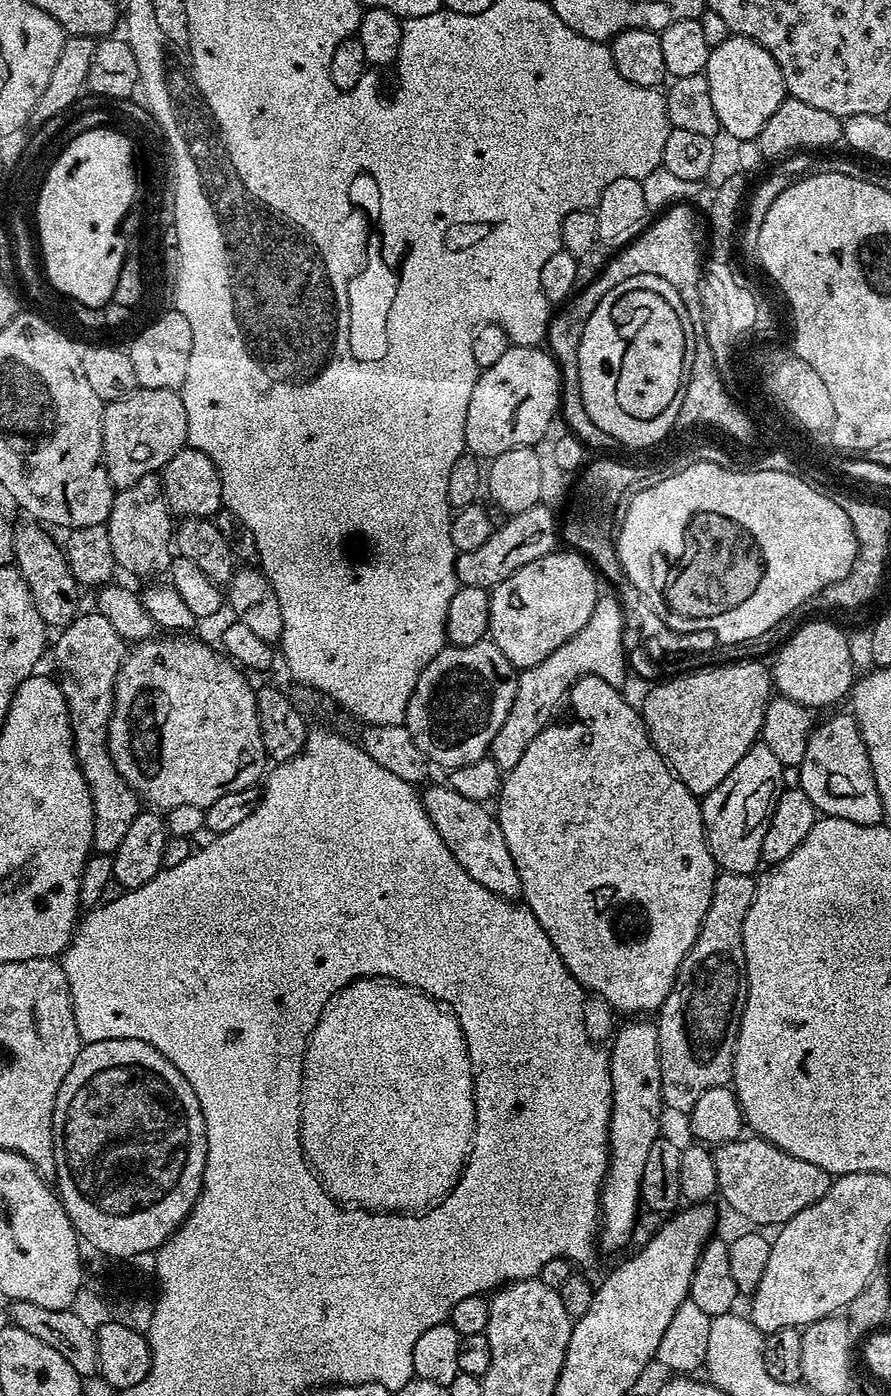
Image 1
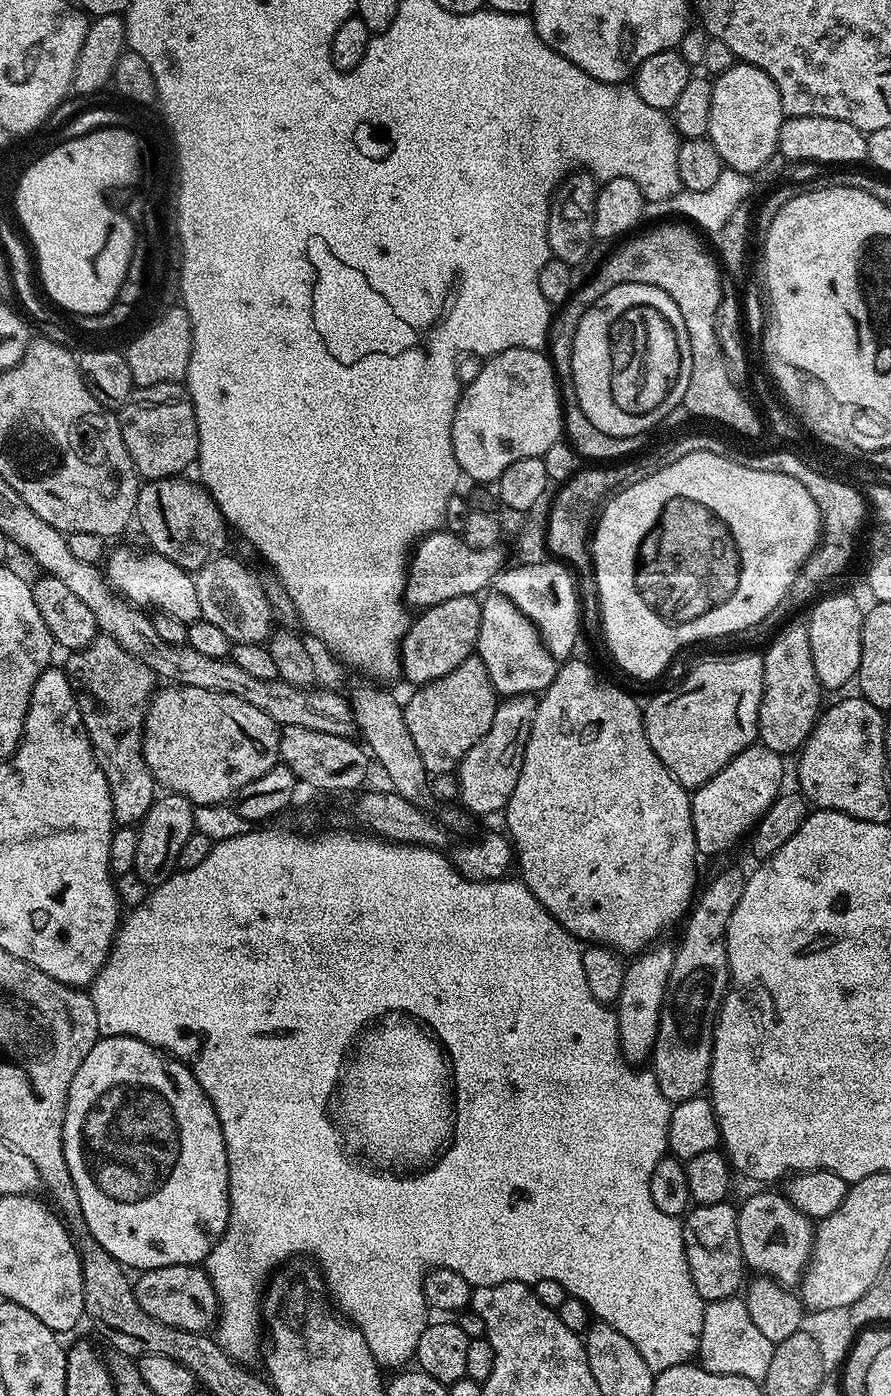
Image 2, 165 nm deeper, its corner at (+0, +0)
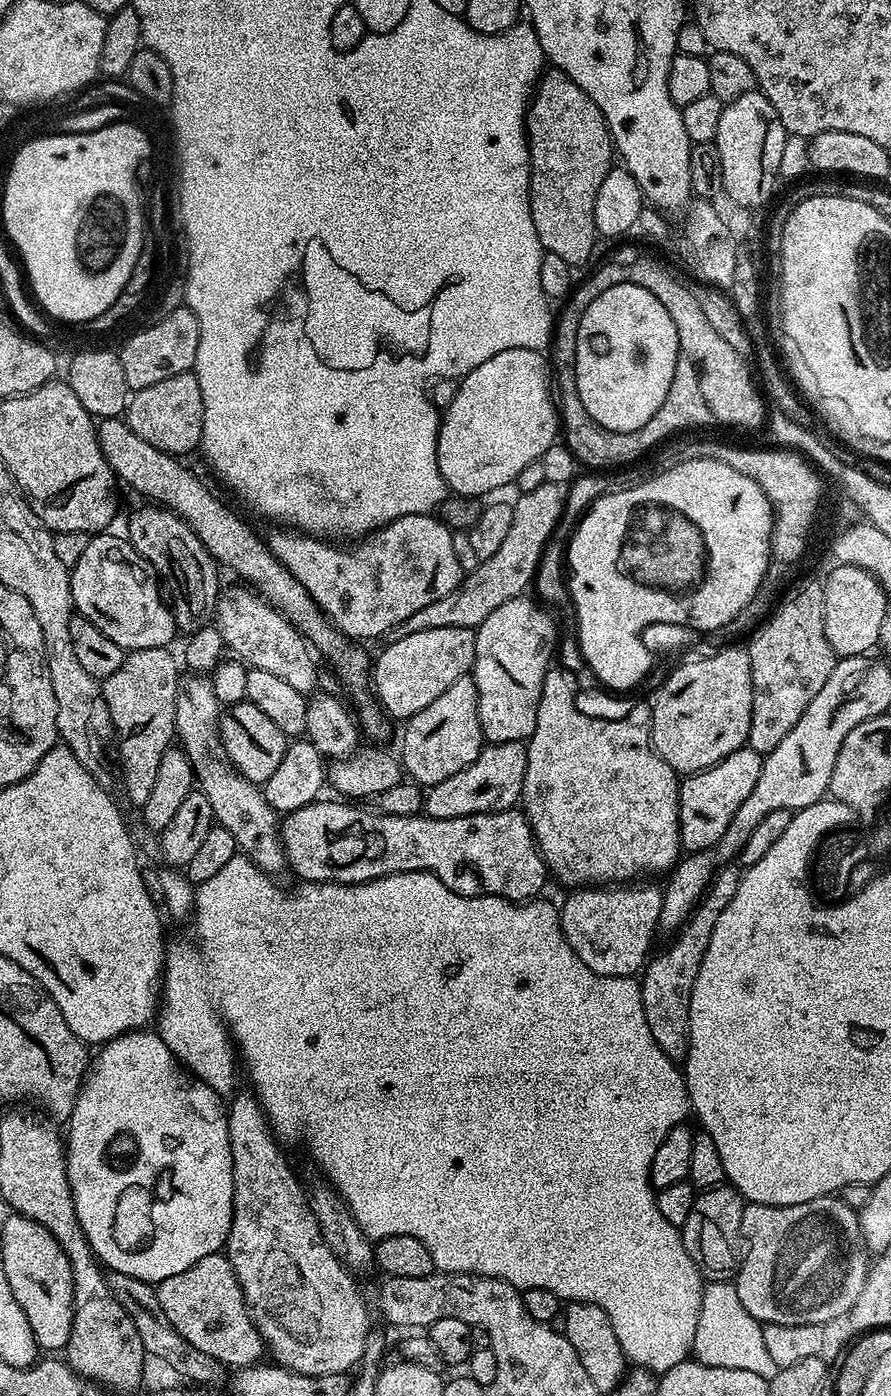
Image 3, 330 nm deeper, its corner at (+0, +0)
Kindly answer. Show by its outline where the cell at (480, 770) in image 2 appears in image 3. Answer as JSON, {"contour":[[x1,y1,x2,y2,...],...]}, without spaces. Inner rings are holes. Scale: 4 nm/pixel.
{"contour":[[515,740,505,744,485,743,478,758,470,762,470,766,446,778,446,782,438,782,427,789,424,812,434,818,458,818,516,808,524,791,527,765,528,749,525,741]]}

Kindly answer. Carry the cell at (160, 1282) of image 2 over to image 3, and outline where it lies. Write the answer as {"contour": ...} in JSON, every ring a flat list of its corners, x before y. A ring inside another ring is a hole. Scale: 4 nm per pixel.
{"contour":[[215,1252,202,1262,194,1262,190,1270,182,1270,182,1274,174,1274,174,1278,166,1278,162,1283,155,1285,158,1302,162,1302,162,1310,166,1310,166,1318,174,1322,174,1330,186,1338,198,1350,203,1350,205,1354,210,1354,225,1366,247,1366,257,1363,261,1359,260,1355,265,1355,266,1345,258,1334,256,1323,252,1320,252,1315,248,1312,248,1307,242,1294,242,1286,234,1274,234,1266,230,1266,227,1255]]}

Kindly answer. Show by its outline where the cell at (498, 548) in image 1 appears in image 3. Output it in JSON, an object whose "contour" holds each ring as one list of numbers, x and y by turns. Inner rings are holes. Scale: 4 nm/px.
{"contour":[[410,514,391,520,367,538,357,539,353,548,340,548,344,546,336,542,325,542,321,537,301,534,295,530,276,530,272,537,267,537,266,543,269,550,288,567,290,574,294,574,294,578,298,578,298,582,306,586,310,598,335,624,338,631,360,641,372,640,375,636,387,637,388,631,406,622,410,614,422,610,422,606,435,602,437,598,446,598,450,590,459,586,462,573,458,558,454,558,452,533,452,528,435,515]]}

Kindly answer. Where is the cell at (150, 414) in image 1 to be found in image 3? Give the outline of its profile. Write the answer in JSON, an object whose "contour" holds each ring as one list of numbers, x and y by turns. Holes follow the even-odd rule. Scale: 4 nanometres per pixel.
{"contour":[[195,371,174,374,174,378,166,378,166,382,157,382,154,386,135,389,131,393,126,419,130,430,138,434,150,446,168,452,177,458,184,458,202,444,202,386,198,386]]}

